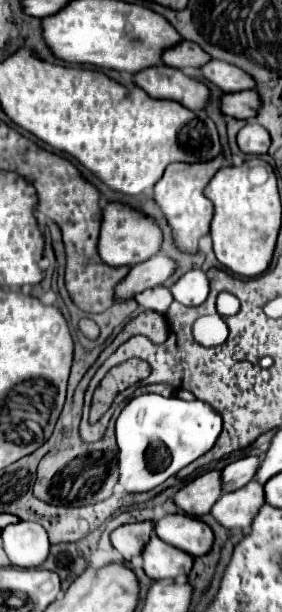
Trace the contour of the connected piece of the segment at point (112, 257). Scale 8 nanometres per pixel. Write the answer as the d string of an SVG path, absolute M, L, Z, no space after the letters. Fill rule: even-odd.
M108 204L104 208L104 220L100 230L100 242L98 242L98 254L106 266L118 268L118 266L134 266L138 262L144 262L158 254L162 242L162 232L154 224L154 220L142 216L136 210L130 210L120 204Z

